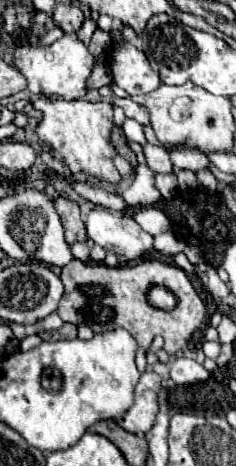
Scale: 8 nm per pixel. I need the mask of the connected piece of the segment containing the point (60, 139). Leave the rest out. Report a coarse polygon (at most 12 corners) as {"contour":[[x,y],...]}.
{"contour":[[37,99],[37,125],[75,175],[119,183],[113,107]]}

